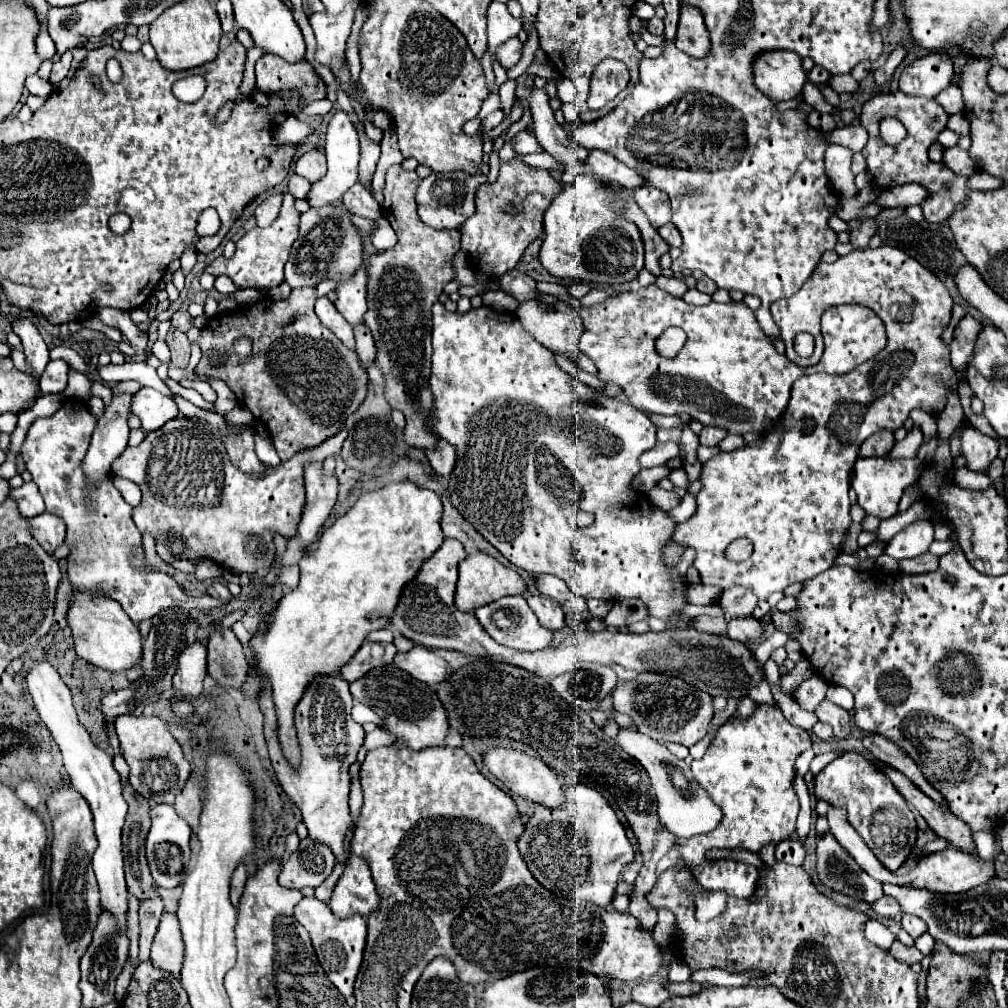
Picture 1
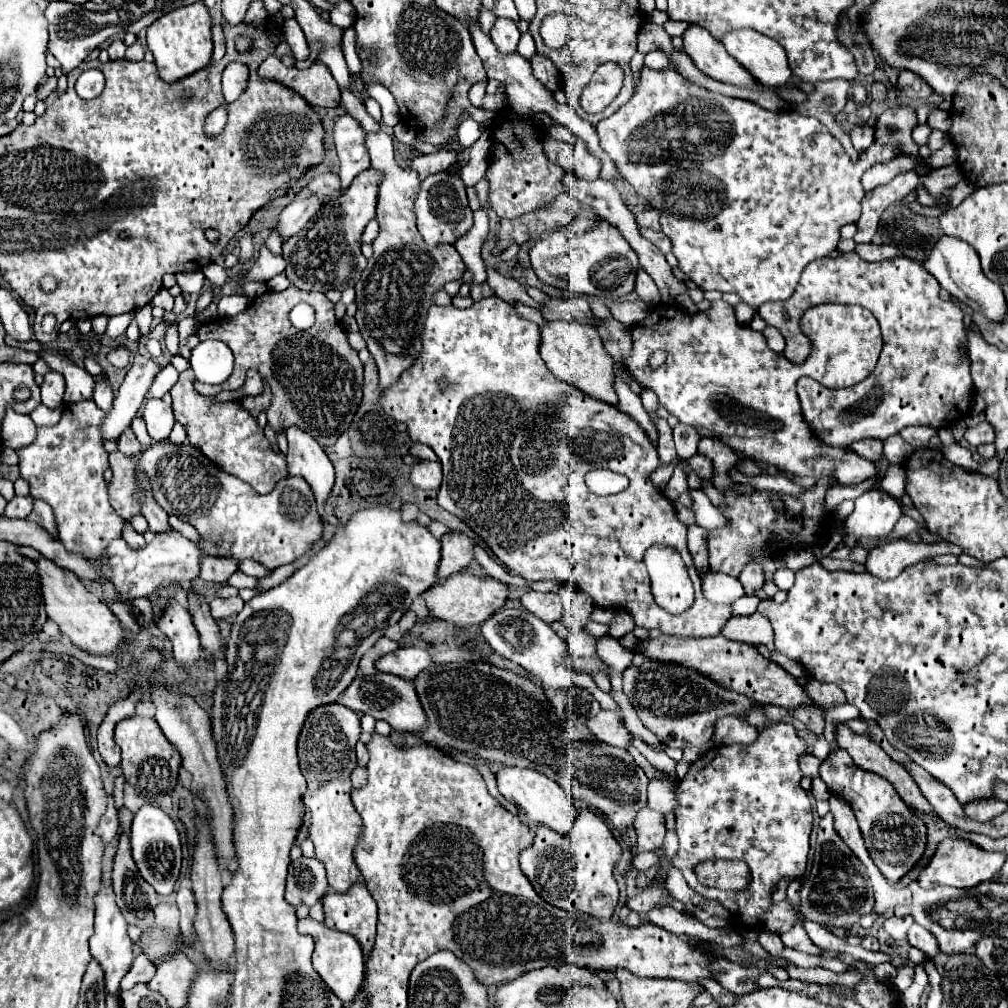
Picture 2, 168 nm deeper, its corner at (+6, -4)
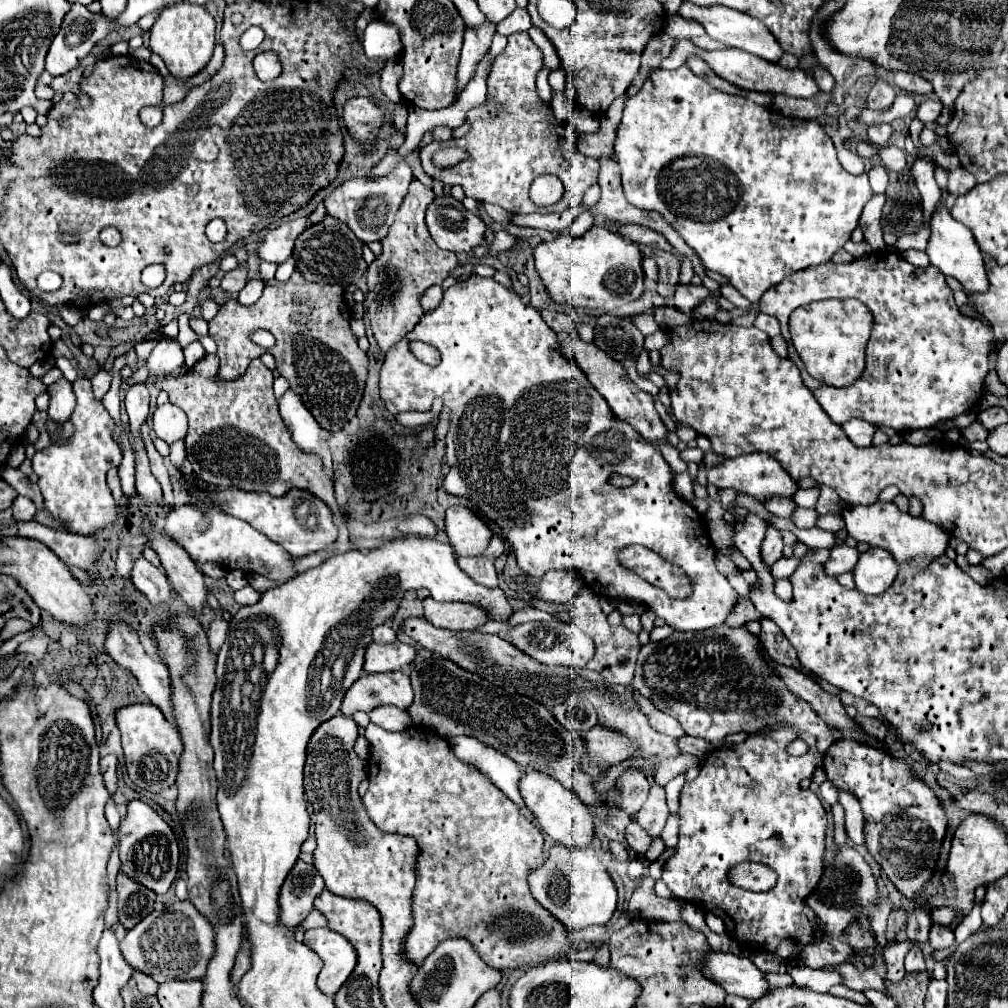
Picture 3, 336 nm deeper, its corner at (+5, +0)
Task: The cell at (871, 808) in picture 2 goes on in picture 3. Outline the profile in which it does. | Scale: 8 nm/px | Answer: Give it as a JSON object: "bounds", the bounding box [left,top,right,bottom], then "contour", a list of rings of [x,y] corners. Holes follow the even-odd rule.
{"bounds":[824,739,948,901],"contour":[[[838,739],[828,747],[824,771],[836,789],[858,797],[866,817],[864,837],[868,851],[894,887],[906,899],[914,901],[936,871],[936,861],[948,829],[948,817],[936,793],[914,775],[904,759],[854,739]]]}

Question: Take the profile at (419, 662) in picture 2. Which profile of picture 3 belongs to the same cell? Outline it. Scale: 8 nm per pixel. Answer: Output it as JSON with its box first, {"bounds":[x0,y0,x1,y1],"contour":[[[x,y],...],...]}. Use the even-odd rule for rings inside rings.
{"bounds":[364,641,416,673],"contour":[[[372,641],[364,657],[364,671],[386,673],[396,669],[406,669],[414,661],[414,657],[416,657],[416,651],[402,641],[392,641],[392,643]]]}

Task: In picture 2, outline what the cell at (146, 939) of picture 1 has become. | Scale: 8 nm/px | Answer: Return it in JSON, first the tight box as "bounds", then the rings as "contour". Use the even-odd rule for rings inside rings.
{"bounds":[121,953,155,989],"contour":[[[139,953],[133,959],[131,971],[123,977],[121,989],[131,989],[135,983],[147,983],[151,979],[151,975],[155,975],[155,965],[147,959],[147,955]]]}

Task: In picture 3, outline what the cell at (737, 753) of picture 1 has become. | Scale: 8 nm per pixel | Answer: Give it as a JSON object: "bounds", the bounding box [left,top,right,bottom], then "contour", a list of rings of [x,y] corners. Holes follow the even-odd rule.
{"bounds":[662,725,828,961],"contour":[[[784,725],[784,727],[772,729],[768,735],[758,735],[758,733],[754,733],[754,735],[750,735],[750,737],[748,737],[744,743],[740,743],[740,745],[726,745],[726,747],[718,749],[718,751],[712,751],[712,753],[708,755],[708,765],[706,765],[706,769],[702,769],[700,775],[698,775],[694,781],[686,783],[684,789],[682,789],[682,793],[680,793],[680,841],[678,841],[678,845],[676,845],[676,855],[670,857],[670,859],[662,865],[662,881],[668,885],[668,889],[672,889],[674,895],[678,895],[678,897],[682,897],[682,899],[686,899],[686,901],[690,901],[690,903],[696,903],[698,907],[708,909],[708,911],[712,911],[714,915],[720,915],[720,917],[724,919],[724,925],[726,925],[726,933],[728,933],[732,939],[736,939],[738,943],[748,945],[748,947],[766,949],[766,951],[778,955],[778,957],[784,959],[784,961],[798,959],[798,955],[800,955],[800,951],[802,951],[804,945],[814,943],[816,937],[822,937],[820,921],[816,919],[816,913],[804,903],[804,899],[806,899],[808,895],[812,895],[812,891],[816,889],[816,883],[818,883],[820,877],[824,875],[824,849],[826,849],[826,841],[824,841],[824,839],[826,839],[826,829],[828,829],[826,809],[822,807],[820,799],[818,799],[812,791],[804,791],[804,789],[800,787],[800,781],[802,781],[802,779],[812,777],[814,769],[816,769],[818,763],[822,761],[822,753],[820,753],[816,747],[812,747],[812,749],[810,749],[810,755],[804,755],[804,757],[792,757],[792,755],[788,755],[786,745],[788,745],[792,739],[796,739],[796,737],[798,737],[798,729],[796,729],[796,727],[790,727],[790,725]],[[744,861],[758,861],[758,863],[766,863],[766,865],[770,865],[772,869],[776,869],[776,873],[778,873],[778,885],[776,885],[774,889],[766,891],[766,893],[754,893],[754,891],[746,891],[746,889],[740,889],[740,887],[732,885],[732,883],[728,881],[728,873],[730,873],[730,869],[732,869],[734,865],[744,863]]]}

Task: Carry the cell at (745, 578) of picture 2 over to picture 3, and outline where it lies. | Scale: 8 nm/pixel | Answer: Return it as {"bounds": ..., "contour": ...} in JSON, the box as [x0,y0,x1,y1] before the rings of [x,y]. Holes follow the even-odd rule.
{"bounds":[762,525,784,565],"contour":[[[768,525],[766,537],[764,537],[764,543],[762,543],[762,559],[768,565],[772,565],[782,557],[782,549],[784,549],[782,533],[774,525]]]}

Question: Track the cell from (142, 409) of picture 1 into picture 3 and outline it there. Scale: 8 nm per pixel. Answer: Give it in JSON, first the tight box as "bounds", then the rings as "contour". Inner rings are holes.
{"bounds":[152,403,188,445],"contour":[[[166,403],[162,407],[158,407],[152,415],[152,429],[156,431],[156,435],[166,441],[168,445],[180,441],[186,437],[188,433],[188,421],[186,415],[180,407]]]}

